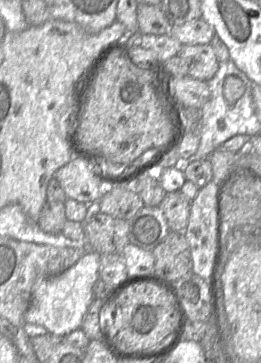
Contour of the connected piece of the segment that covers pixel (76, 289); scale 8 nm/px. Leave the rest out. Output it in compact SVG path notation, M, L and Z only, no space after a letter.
M88 250L76 264L63 273L45 280L39 280L33 288L30 305L24 315L24 323L41 325L46 328L48 333L64 337L72 331L81 329L83 318L94 300L93 286L100 279L100 257L101 255L94 250Z

